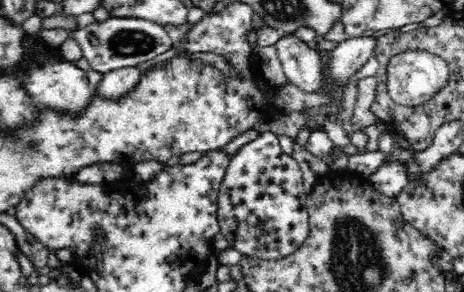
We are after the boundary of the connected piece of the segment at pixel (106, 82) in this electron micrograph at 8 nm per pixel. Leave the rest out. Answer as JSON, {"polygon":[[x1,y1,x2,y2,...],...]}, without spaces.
{"polygon":[[123,67,102,75,95,96,106,101,122,99,138,85,141,78,140,71,135,67]]}

